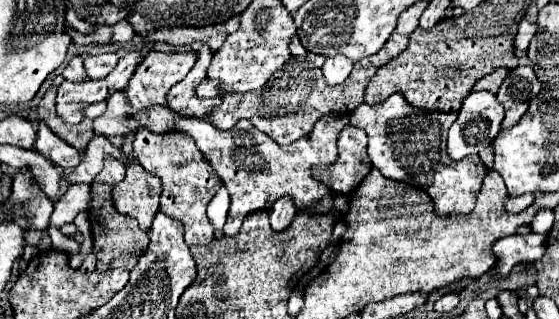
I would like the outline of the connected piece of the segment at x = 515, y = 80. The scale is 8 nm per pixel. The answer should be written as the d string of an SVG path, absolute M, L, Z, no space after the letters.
M516 67L504 79L500 91L496 93L498 101L502 103L506 117L502 121L502 129L510 129L516 125L522 115L528 111L528 103L540 93L540 81L532 67Z

